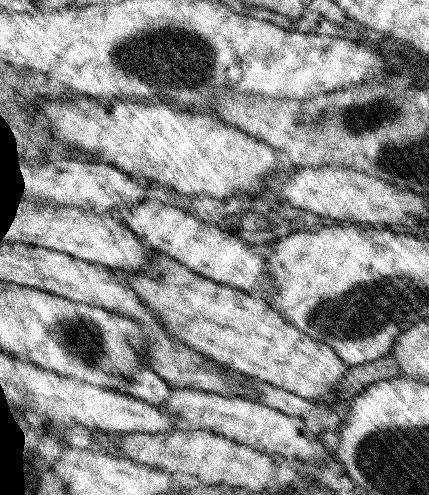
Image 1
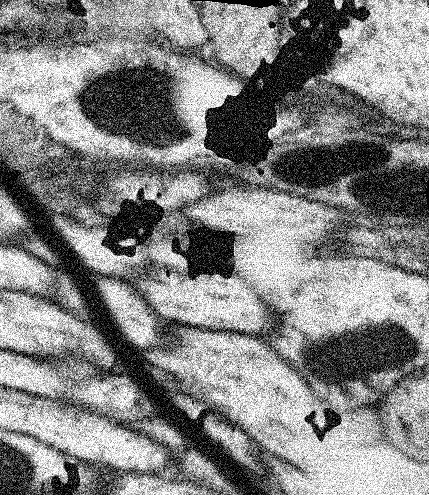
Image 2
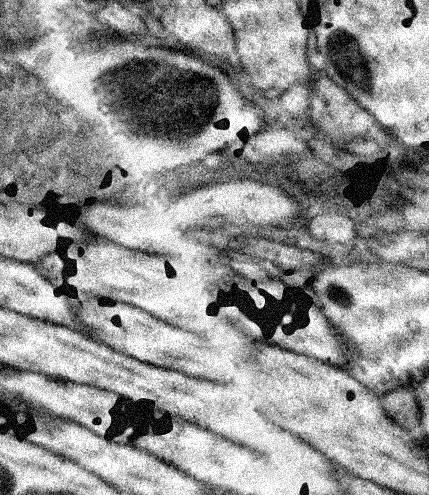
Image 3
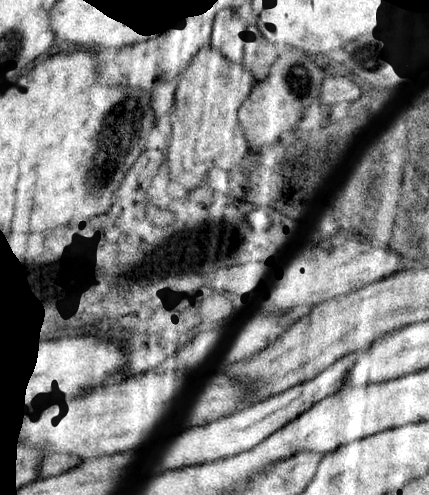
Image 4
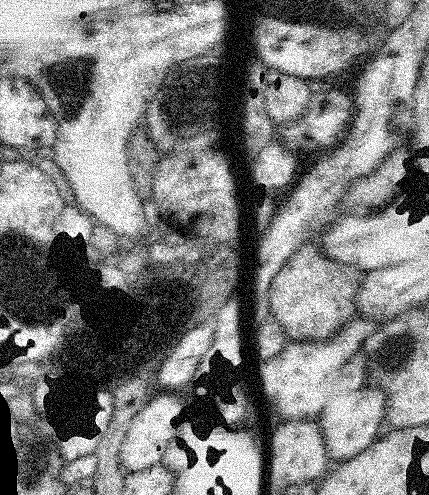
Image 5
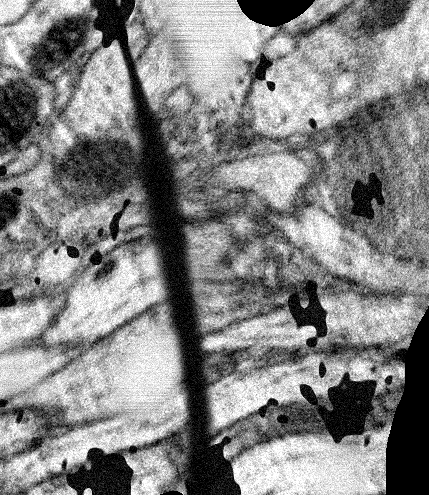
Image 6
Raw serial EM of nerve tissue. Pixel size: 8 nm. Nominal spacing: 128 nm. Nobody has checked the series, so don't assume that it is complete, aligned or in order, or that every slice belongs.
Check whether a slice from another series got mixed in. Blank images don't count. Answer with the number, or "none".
5

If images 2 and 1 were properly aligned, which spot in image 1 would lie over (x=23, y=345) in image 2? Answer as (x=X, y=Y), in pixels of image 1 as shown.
(x=18, y=319)

